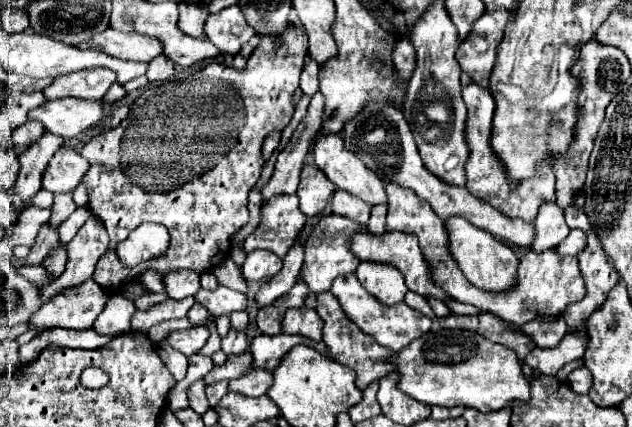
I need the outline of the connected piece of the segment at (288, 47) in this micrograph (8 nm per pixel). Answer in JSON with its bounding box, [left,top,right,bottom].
[80,24,308,290]

